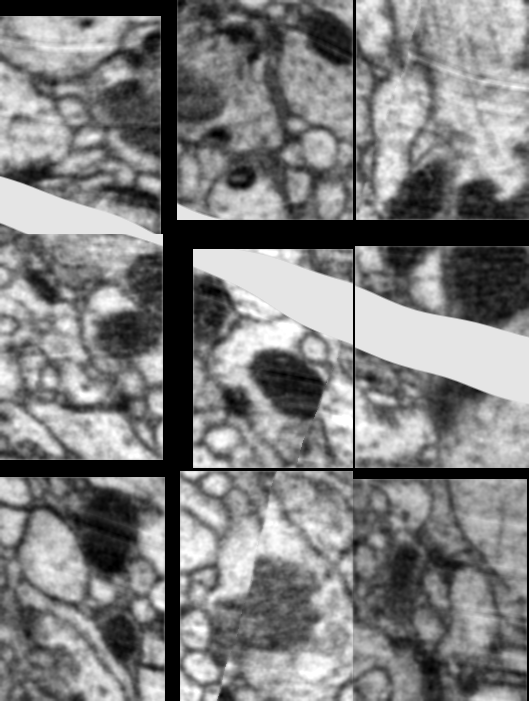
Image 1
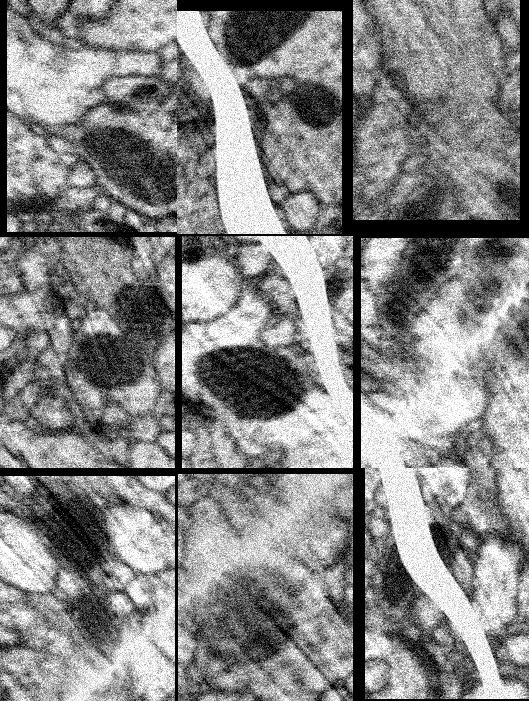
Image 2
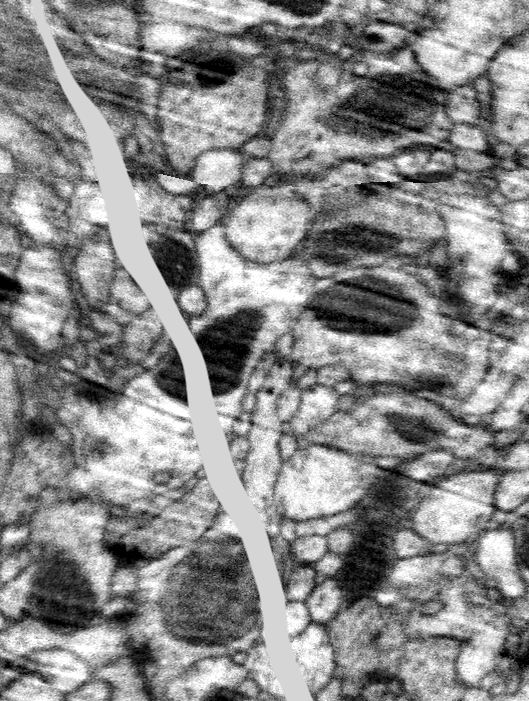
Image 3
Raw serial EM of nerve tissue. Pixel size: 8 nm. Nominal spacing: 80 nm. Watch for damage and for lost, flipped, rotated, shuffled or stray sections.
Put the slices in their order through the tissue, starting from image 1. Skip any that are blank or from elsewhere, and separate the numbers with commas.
1, 2, 3

